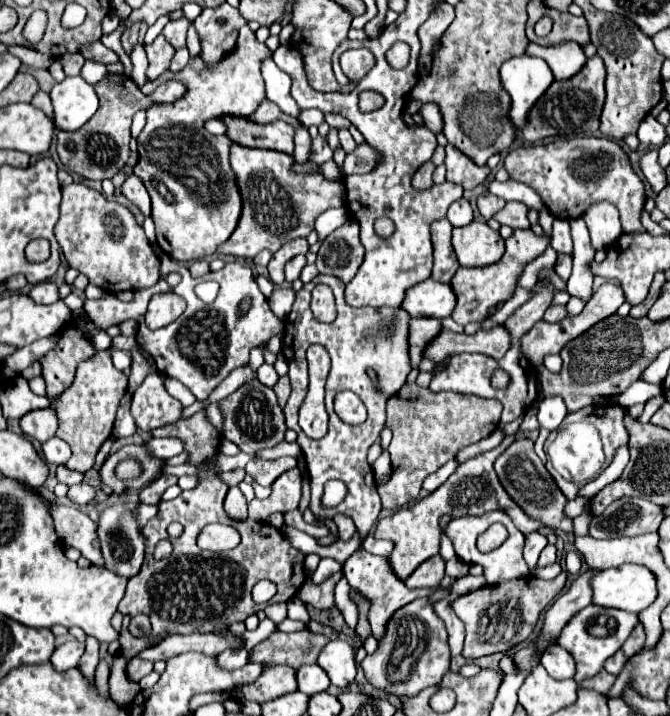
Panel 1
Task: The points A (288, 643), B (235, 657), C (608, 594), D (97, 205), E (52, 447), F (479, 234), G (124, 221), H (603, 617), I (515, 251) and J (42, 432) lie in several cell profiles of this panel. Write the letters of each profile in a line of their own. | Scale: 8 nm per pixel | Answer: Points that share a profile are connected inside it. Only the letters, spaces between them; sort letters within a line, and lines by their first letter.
A
B
C
D G
E
F
H
I
J

